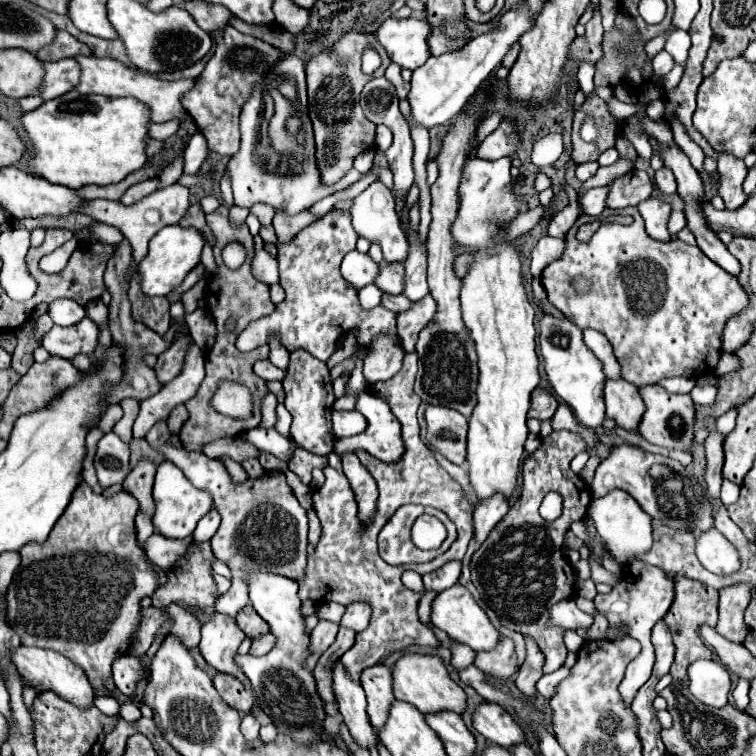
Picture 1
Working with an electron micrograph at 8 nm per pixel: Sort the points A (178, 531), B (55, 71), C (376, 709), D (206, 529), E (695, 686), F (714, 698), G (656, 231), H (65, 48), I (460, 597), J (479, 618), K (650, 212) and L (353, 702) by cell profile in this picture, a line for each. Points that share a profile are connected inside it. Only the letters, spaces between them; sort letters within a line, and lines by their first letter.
A
B
C
D
E F
G K
H
I J
L

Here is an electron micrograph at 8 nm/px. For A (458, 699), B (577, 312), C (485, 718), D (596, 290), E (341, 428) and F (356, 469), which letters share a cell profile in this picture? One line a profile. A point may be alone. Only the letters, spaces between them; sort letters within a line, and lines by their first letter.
A
B D
C
E
F

